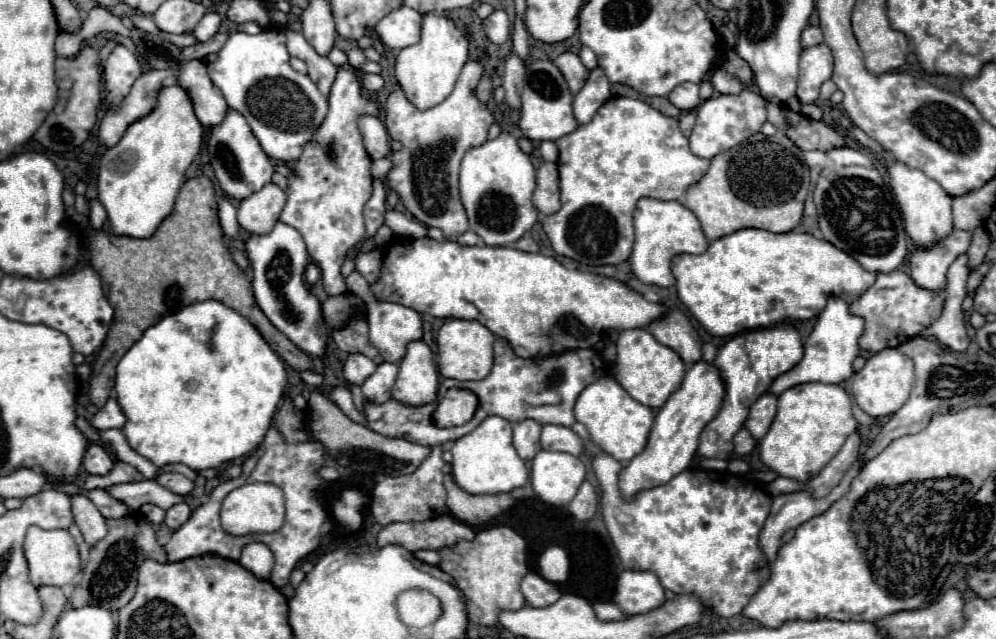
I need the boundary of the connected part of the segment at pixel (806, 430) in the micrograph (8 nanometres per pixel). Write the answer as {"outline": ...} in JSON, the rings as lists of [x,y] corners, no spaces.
{"outline":[[[804,383],[784,391],[778,397],[778,413],[770,431],[758,441],[760,459],[766,467],[794,481],[814,477],[844,445],[858,423],[852,417],[852,403],[840,385]]]}

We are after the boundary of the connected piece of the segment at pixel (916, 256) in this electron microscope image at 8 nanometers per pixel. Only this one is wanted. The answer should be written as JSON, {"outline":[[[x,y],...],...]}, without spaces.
{"outline":[[[954,231],[932,249],[916,249],[910,257],[910,277],[922,289],[942,293],[946,289],[946,271],[950,263],[968,251],[972,243],[970,231]]]}

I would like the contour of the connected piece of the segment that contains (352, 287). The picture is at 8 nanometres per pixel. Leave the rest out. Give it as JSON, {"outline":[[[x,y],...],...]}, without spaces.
{"outline":[[[354,271],[352,275],[346,277],[346,285],[348,285],[348,291],[358,295],[364,305],[366,305],[366,319],[368,319],[368,325],[370,325],[370,341],[372,345],[380,351],[380,355],[384,357],[384,361],[388,363],[398,363],[404,353],[406,353],[406,345],[410,341],[416,341],[416,339],[422,339],[422,317],[420,313],[416,313],[414,309],[410,307],[404,307],[400,303],[388,303],[388,301],[378,301],[370,289],[370,285],[366,283],[366,279]]]}

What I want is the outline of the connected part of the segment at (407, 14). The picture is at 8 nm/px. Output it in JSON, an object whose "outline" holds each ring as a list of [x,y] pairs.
{"outline":[[[404,5],[388,13],[376,25],[376,33],[380,35],[382,45],[388,49],[402,49],[414,45],[420,39],[420,17],[422,15],[418,11]]]}

